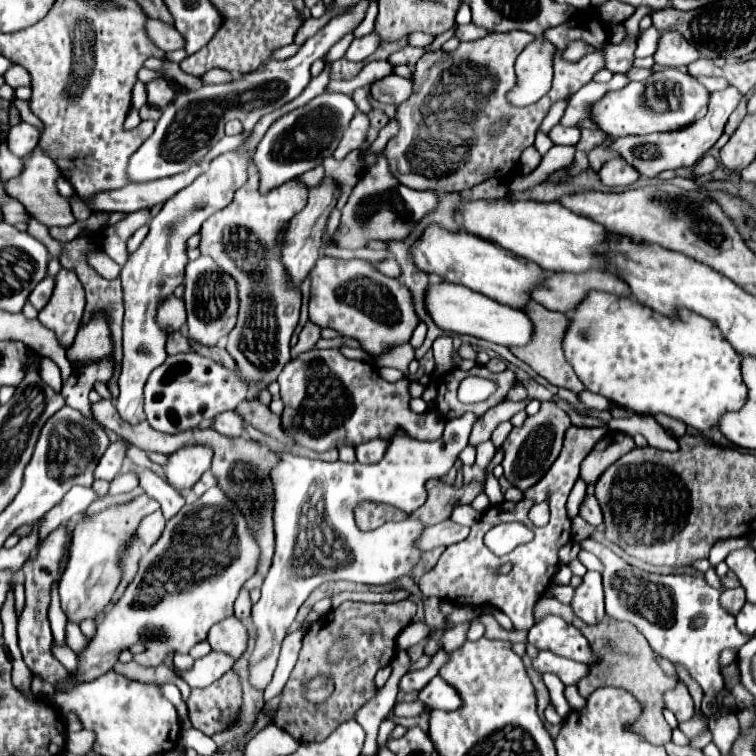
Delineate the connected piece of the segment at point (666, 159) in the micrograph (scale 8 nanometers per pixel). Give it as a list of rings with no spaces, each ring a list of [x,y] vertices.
[[[730,85],[724,91],[716,91],[716,93],[710,95],[708,113],[700,121],[696,121],[696,123],[692,123],[692,125],[688,125],[684,129],[668,131],[668,133],[652,133],[652,135],[644,135],[644,137],[640,137],[640,135],[618,137],[618,139],[612,139],[606,145],[606,151],[612,151],[618,157],[622,157],[624,161],[628,161],[628,165],[632,165],[644,177],[656,177],[660,171],[666,171],[666,169],[692,167],[720,139],[730,113],[738,107],[740,101],[742,101],[742,93],[736,87]]]

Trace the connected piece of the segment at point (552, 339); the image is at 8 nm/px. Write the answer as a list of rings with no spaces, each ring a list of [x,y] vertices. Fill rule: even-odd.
[[[532,301],[528,307],[526,307],[526,313],[528,317],[532,319],[534,323],[534,337],[532,341],[526,345],[526,347],[512,347],[510,351],[522,359],[524,363],[528,363],[540,377],[544,377],[546,381],[550,381],[552,385],[556,387],[564,387],[564,389],[570,389],[574,393],[582,393],[584,391],[584,385],[578,381],[572,365],[568,365],[566,357],[564,357],[564,349],[562,349],[562,339],[564,339],[564,333],[568,329],[568,317],[564,313],[556,313],[556,311],[548,311],[544,309],[540,303]]]

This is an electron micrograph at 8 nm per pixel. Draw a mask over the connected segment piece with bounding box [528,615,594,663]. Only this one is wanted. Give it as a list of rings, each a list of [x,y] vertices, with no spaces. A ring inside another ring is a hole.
[[[546,615],[542,617],[530,631],[528,641],[538,649],[548,649],[556,655],[580,661],[580,663],[592,663],[594,655],[586,641],[586,637],[568,625],[562,617]]]

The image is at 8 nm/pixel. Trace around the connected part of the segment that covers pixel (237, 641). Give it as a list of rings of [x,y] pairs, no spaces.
[[[226,617],[226,621],[222,621],[222,623],[218,621],[210,629],[208,643],[214,651],[222,651],[222,653],[238,659],[246,649],[248,631],[236,617]]]

